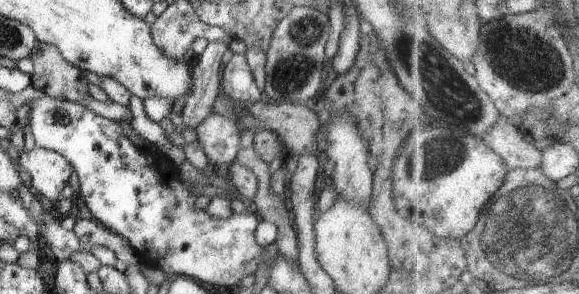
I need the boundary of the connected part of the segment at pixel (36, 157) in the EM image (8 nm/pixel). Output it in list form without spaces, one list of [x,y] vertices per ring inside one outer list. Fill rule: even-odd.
[[[35,146],[19,156],[21,169],[31,175],[31,189],[58,204],[61,191],[69,183],[73,166],[66,157],[53,150]]]

